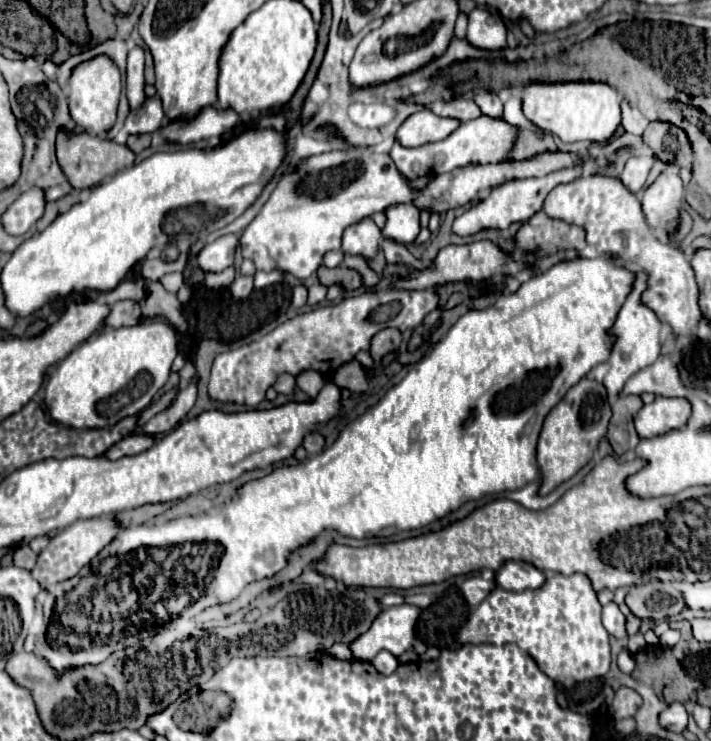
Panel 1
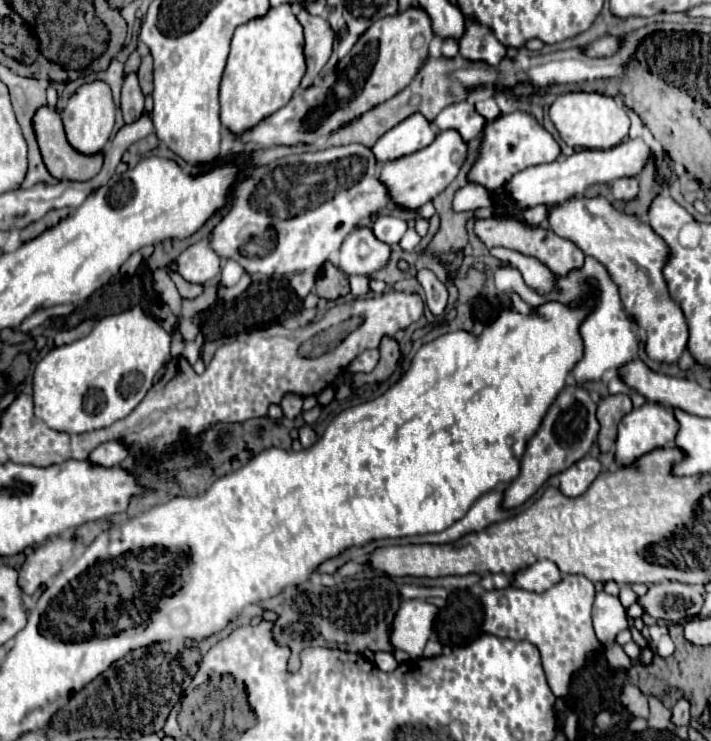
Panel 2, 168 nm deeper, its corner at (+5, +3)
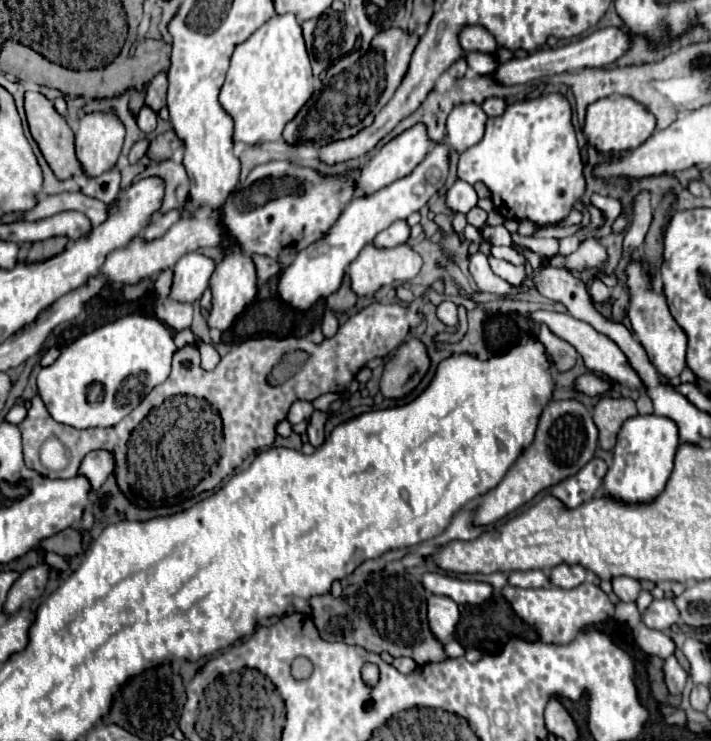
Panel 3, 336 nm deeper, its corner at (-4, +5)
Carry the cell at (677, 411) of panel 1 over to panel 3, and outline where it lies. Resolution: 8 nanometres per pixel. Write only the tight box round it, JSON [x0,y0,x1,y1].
[603,414,679,502]

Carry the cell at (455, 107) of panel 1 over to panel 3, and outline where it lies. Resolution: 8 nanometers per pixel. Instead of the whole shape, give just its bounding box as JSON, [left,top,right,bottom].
[447,104,487,152]

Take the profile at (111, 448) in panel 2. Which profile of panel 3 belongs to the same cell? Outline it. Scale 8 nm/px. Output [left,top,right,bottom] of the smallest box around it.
[79,450,115,492]

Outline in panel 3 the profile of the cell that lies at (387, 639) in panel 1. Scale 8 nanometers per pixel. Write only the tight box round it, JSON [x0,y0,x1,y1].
[427,596,459,642]

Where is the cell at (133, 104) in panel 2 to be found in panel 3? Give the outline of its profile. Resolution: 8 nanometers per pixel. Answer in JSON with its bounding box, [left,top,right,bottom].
[137,106,157,132]

